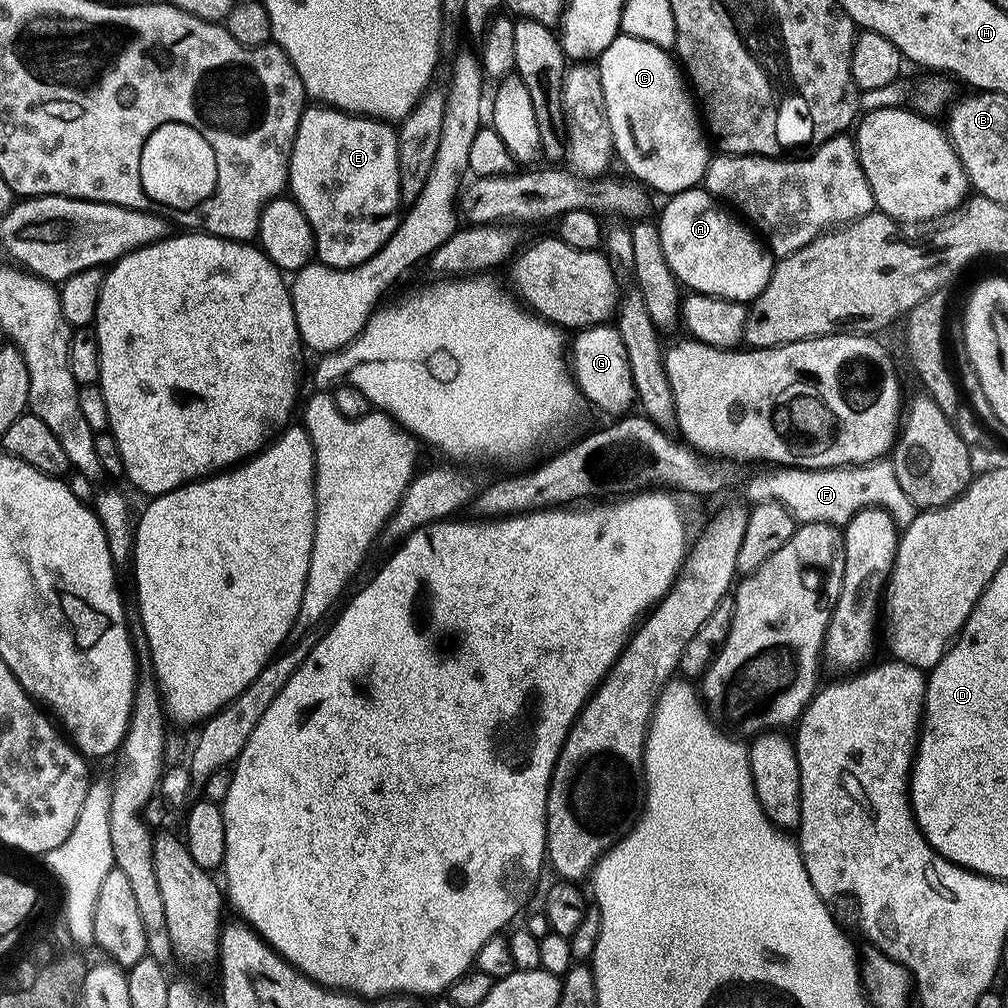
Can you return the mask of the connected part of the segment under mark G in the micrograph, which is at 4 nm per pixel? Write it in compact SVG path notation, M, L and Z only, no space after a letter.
M605 322L595 324L593 328L581 328L573 336L576 337L570 340L570 371L579 395L609 412L610 417L623 417L631 409L628 407L634 404L637 394L619 327Z

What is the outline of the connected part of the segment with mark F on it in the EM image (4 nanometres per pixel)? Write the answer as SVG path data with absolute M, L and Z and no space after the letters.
M889 459L872 460L868 464L842 468L804 469L791 466L778 468L758 476L753 475L744 491L749 503L775 501L783 505L797 523L826 523L843 526L854 513L864 508L886 508L898 530L910 526L918 511L897 482L897 475Z

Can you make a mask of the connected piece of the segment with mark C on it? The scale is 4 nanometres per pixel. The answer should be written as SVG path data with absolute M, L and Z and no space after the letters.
M621 34L598 57L598 71L619 163L621 160L645 185L699 185L708 169L709 141L699 132L698 104L677 61L665 49Z

